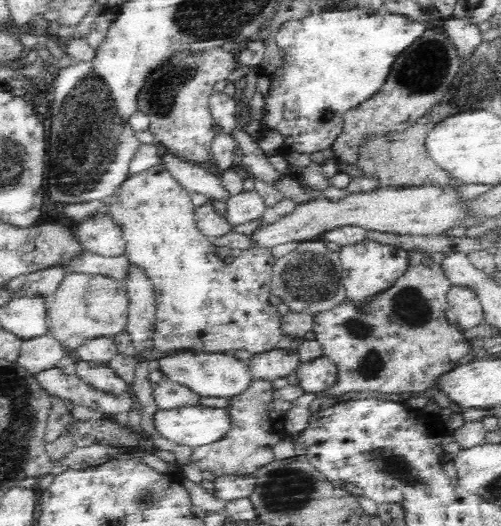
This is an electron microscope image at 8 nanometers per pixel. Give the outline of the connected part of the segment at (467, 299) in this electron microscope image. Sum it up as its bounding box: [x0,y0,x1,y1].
[446,286,484,329]

